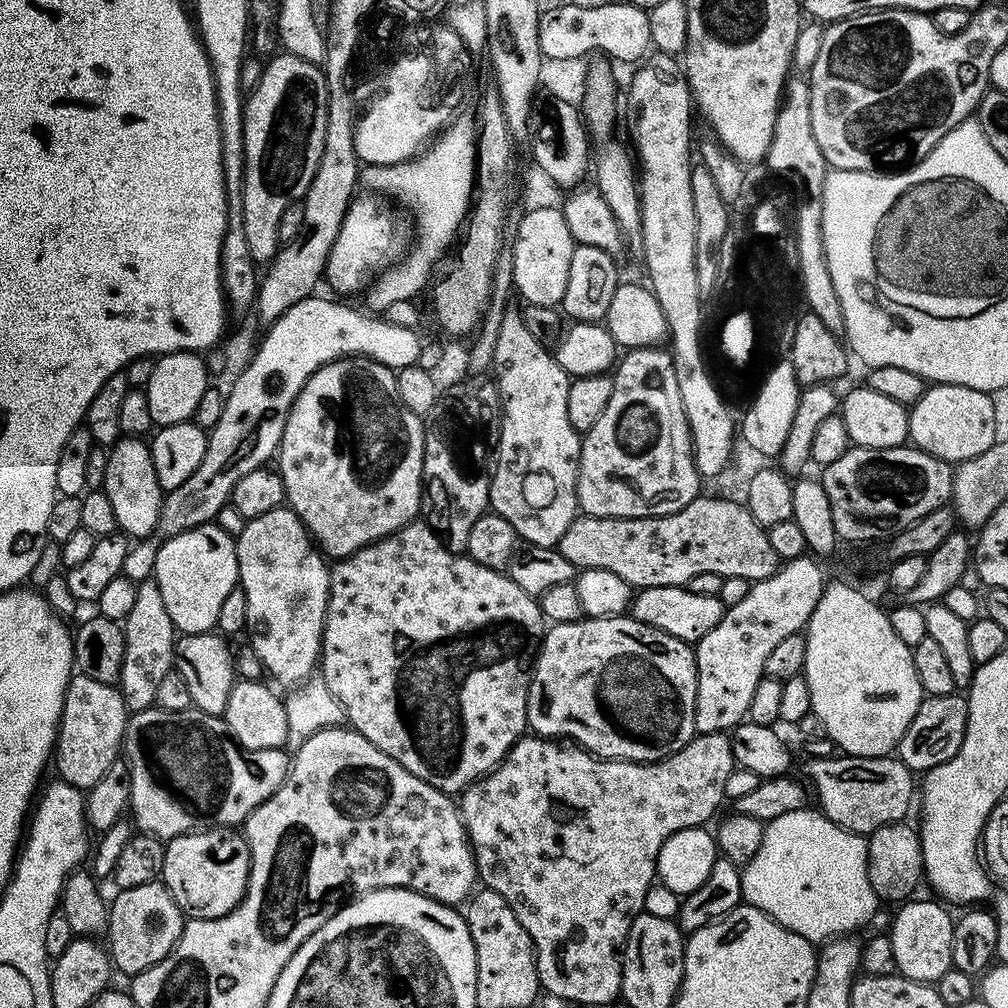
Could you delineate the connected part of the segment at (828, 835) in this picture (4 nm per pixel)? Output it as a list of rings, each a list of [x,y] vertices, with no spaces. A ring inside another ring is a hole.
[[[805,806],[767,821],[762,846],[740,873],[742,897],[784,928],[813,942],[852,934],[876,912],[878,901],[868,877],[868,842],[863,835],[848,832],[827,819],[819,810]]]

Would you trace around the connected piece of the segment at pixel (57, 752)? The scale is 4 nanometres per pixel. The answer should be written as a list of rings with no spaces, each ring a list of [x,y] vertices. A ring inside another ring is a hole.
[[[79,674],[73,675],[66,686],[64,705],[60,715],[60,731],[56,734],[56,747],[54,749],[54,768],[58,771],[59,779],[65,780],[70,786],[81,790],[93,788],[110,770],[110,766],[118,763],[124,747],[124,731],[128,725],[129,710],[116,684],[98,682],[94,678],[86,678]]]

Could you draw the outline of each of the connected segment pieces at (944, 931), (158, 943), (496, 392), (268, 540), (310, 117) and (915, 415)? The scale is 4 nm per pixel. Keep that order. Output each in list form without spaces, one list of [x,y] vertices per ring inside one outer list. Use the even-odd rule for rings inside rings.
[[[909,899],[901,903],[892,920],[890,939],[894,946],[894,962],[899,975],[920,984],[935,985],[952,967],[954,916],[943,903],[932,900]]]
[[[162,882],[122,888],[115,894],[117,896],[111,898],[108,910],[106,948],[115,971],[125,972],[125,977],[131,978],[162,962],[162,958],[174,950],[178,938],[184,933],[186,916]]]
[[[465,378],[441,391],[439,402],[424,420],[422,520],[446,546],[446,550],[461,554],[468,551],[474,522],[478,522],[478,518],[489,511],[488,495],[492,481],[490,461],[494,456],[494,445],[500,439],[500,390],[491,379],[484,379],[488,378]]]
[[[281,506],[248,521],[246,530],[235,537],[240,571],[239,587],[246,594],[247,643],[263,664],[263,671],[272,675],[284,690],[292,690],[317,671],[324,647],[324,619],[328,609],[329,565],[304,523],[287,506]]]
[[[287,51],[281,55],[263,65],[257,88],[244,100],[244,229],[250,254],[260,266],[270,265],[279,251],[282,245],[279,234],[282,214],[286,214],[290,205],[301,203],[310,190],[326,141],[328,80],[323,67]]]
[[[932,384],[925,387],[922,398],[911,405],[908,414],[908,440],[926,454],[939,460],[949,462],[963,462],[990,450],[992,444],[997,443],[996,436],[996,408],[992,405],[993,397],[986,392],[979,392],[966,386],[957,384]]]

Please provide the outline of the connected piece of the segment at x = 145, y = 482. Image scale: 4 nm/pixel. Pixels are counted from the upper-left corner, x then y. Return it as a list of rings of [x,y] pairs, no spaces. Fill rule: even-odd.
[[[125,435],[111,445],[102,490],[110,498],[110,506],[114,506],[118,529],[123,535],[143,538],[155,533],[166,493],[158,482],[158,474],[154,474],[152,449],[143,439]]]

